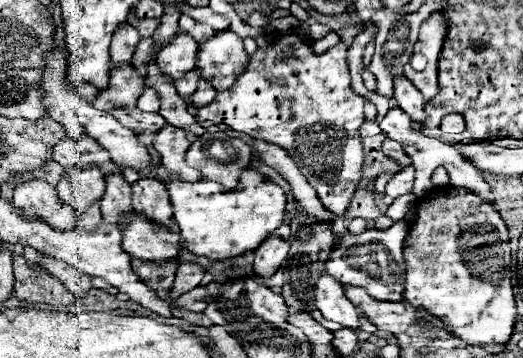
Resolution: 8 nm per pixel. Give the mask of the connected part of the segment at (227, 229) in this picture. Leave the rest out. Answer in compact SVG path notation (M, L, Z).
M252 166L244 168L238 180L238 188L234 190L226 190L220 184L208 180L184 182L164 168L160 168L156 176L164 180L170 192L174 218L180 226L182 240L186 248L194 254L208 256L212 260L224 260L246 250L254 250L284 220L284 190Z

